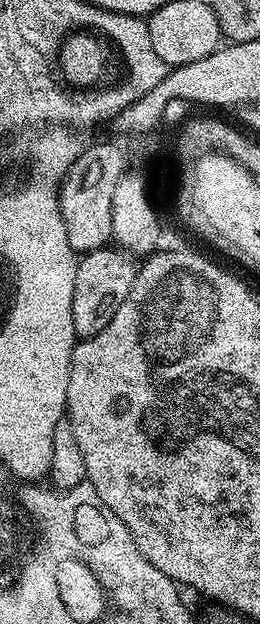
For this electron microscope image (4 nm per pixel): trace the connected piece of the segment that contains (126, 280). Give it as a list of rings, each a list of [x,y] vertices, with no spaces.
[[[109,245],[100,247],[98,251],[86,251],[78,258],[75,297],[71,297],[71,321],[78,340],[90,339],[95,333],[103,333],[103,329],[107,329],[119,305],[127,301],[127,293],[131,293],[138,270],[138,264],[126,252]]]

